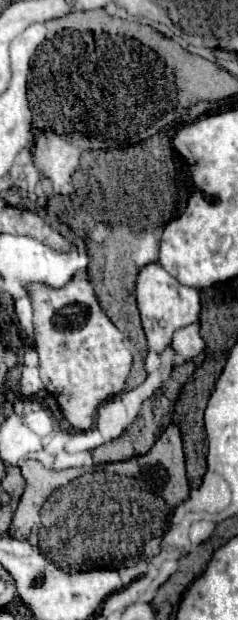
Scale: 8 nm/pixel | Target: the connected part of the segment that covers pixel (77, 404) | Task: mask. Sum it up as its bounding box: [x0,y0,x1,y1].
[30,272,132,430]

